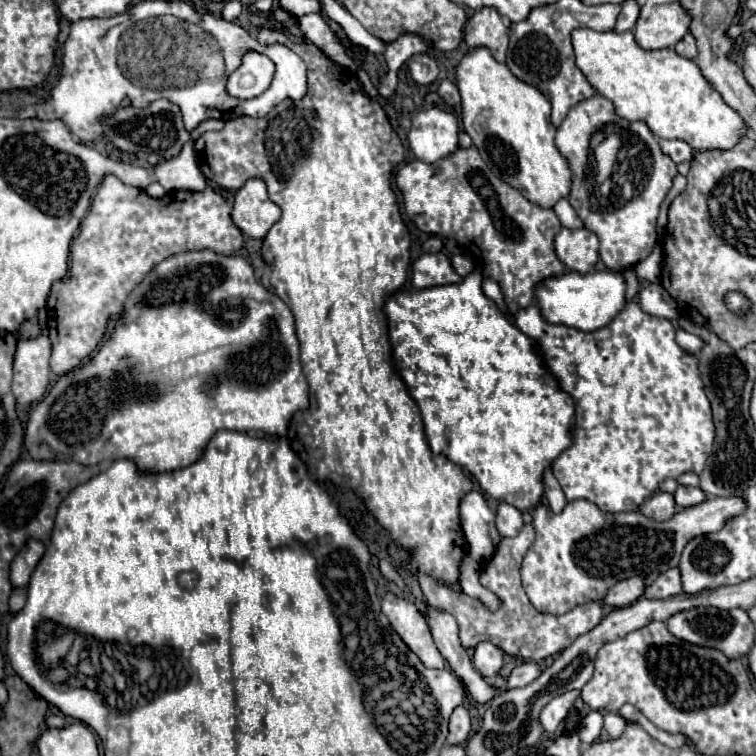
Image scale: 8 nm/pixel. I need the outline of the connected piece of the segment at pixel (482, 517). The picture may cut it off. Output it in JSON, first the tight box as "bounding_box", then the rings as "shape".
{"bounding_box":[461,490,501,562],"shape":[[[471,490],[461,498],[461,528],[467,540],[467,554],[477,562],[485,562],[495,554],[501,540],[495,528],[495,516],[489,510],[481,492]]]}

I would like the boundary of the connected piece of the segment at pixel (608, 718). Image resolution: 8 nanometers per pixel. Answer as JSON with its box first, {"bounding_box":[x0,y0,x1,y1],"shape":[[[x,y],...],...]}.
{"bounding_box":[605,712,627,738],"shape":[[[615,712],[605,714],[605,730],[607,730],[609,738],[619,738],[621,732],[623,732],[623,728],[625,728],[625,724],[627,722],[619,714],[615,714]]]}

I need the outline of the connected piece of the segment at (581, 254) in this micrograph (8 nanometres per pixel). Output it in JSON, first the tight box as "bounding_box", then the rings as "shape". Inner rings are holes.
{"bounding_box":[555,228,599,274],"shape":[[[563,228],[555,236],[555,252],[557,258],[567,266],[567,270],[587,274],[599,260],[599,240],[587,228]]]}

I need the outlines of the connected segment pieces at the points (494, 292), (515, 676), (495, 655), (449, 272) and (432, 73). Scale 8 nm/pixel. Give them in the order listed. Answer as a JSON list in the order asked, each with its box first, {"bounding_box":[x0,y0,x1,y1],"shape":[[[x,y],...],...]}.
[{"bounding_box":[482,278,507,311],"shape":[[[485,278],[482,287],[484,294],[489,299],[493,300],[501,311],[507,311],[505,302],[503,300],[503,294],[497,282],[495,282],[492,278]]]},{"bounding_box":[507,662,539,690],"shape":[[[523,662],[519,664],[517,668],[513,668],[513,672],[509,674],[507,678],[507,690],[513,690],[513,688],[521,688],[521,686],[527,686],[529,682],[533,682],[537,676],[539,676],[539,664],[537,662]]]},{"bounding_box":[473,642,503,676],"shape":[[[481,642],[473,654],[473,666],[481,672],[481,676],[495,676],[503,668],[503,652],[491,642]]]},{"bounding_box":[413,252,463,290],"shape":[[[439,252],[439,254],[423,254],[415,264],[413,264],[413,286],[423,290],[429,286],[443,286],[443,284],[455,284],[461,282],[463,278],[453,270],[449,258]]]},{"bounding_box":[409,54,439,86],"shape":[[[419,54],[419,56],[409,58],[409,72],[417,84],[429,86],[437,80],[439,68],[437,68],[437,62],[429,54]]]}]

